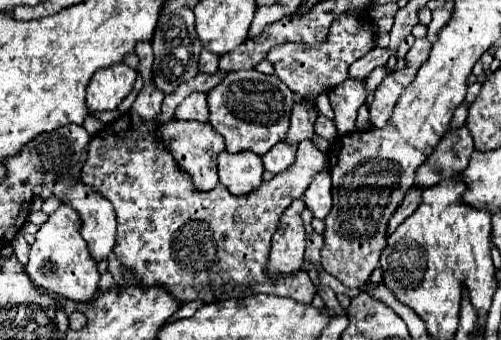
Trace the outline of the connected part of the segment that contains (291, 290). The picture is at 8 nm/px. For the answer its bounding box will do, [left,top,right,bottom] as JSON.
[80,42,328,304]

